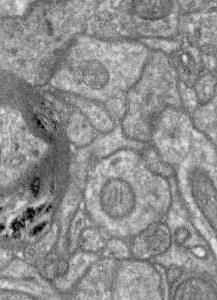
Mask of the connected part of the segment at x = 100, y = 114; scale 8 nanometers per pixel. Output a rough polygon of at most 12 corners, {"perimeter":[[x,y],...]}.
{"perimeter":[[56,93],[80,110],[98,133],[115,127],[103,104],[73,93]]}

